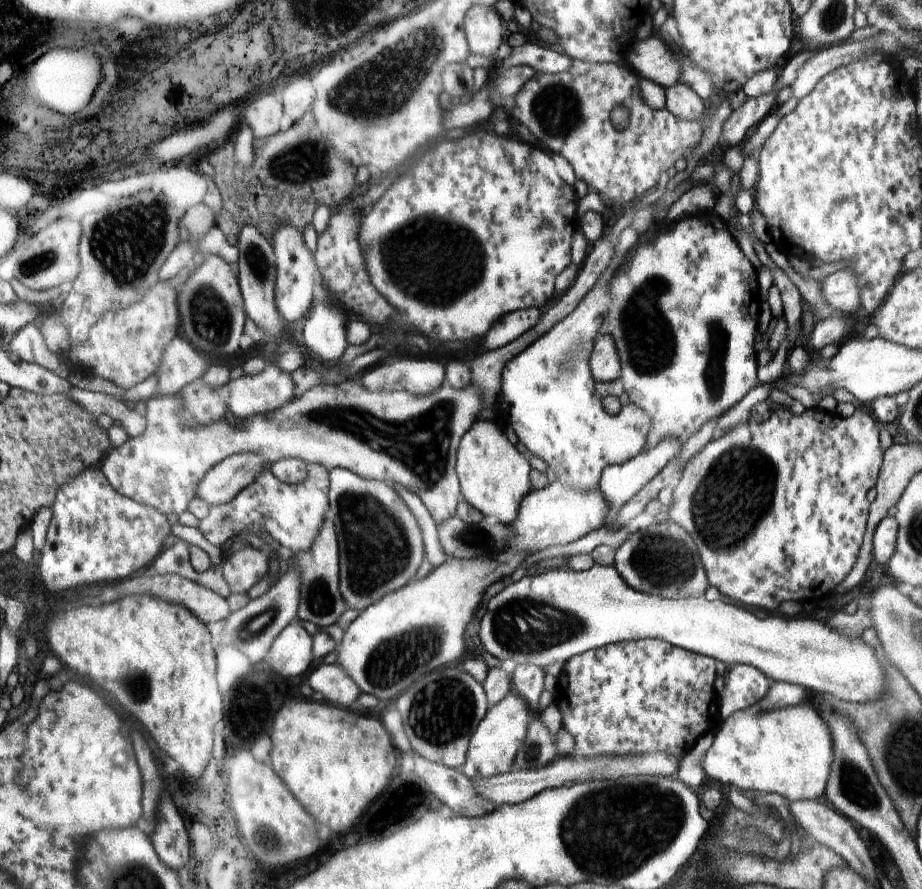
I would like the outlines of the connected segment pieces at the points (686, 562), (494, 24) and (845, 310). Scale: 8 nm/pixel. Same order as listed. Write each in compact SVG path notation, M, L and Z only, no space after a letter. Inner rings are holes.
M670 519L629 535L615 550L613 566L628 584L632 584L629 588L642 594L704 597L706 588L709 588L707 571L700 560L696 542L682 526Z
M472 6L466 14L467 42L472 54L493 58L502 44L502 24L500 15L493 7Z
M848 268L824 277L822 292L827 304L840 314L853 314L860 308L858 276Z

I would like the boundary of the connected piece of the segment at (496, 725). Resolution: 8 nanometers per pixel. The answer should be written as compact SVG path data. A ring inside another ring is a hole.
M513 689L500 702L492 705L486 718L482 720L478 730L470 740L470 750L467 751L467 762L460 769L468 778L492 778L492 776L507 774L514 768L515 758L523 746L527 735L528 722L532 720L530 708Z

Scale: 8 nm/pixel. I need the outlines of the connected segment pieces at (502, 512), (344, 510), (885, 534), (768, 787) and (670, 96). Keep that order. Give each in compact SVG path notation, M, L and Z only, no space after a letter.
M476 420L459 443L459 483L464 500L480 514L502 524L512 524L522 500L531 490L530 461L526 460L498 430L492 420Z
M336 467L330 471L325 491L329 508L326 515L333 523L339 546L338 588L346 610L354 609L360 614L415 579L425 557L422 530L406 502L384 482Z
M885 516L876 526L872 536L872 562L886 567L896 550L898 522L896 518Z
M807 699L796 706L758 710L754 704L732 712L720 732L714 734L702 766L709 782L730 784L739 791L780 794L788 800L818 800L831 776L835 745L831 729Z
M675 82L665 92L665 109L671 112L678 120L698 120L705 116L707 104L698 98L686 84Z

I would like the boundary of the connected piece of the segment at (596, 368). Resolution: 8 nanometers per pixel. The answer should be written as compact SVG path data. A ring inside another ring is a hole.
M602 334L596 342L595 352L590 360L591 374L596 382L612 382L622 374L622 365L616 346L610 336Z

